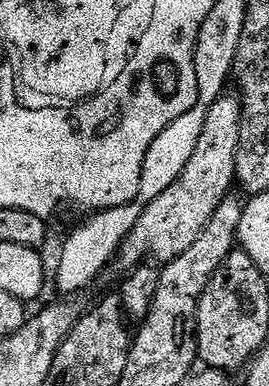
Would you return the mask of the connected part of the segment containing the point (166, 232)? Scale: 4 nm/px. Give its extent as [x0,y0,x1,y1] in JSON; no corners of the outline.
[118,96,244,268]

